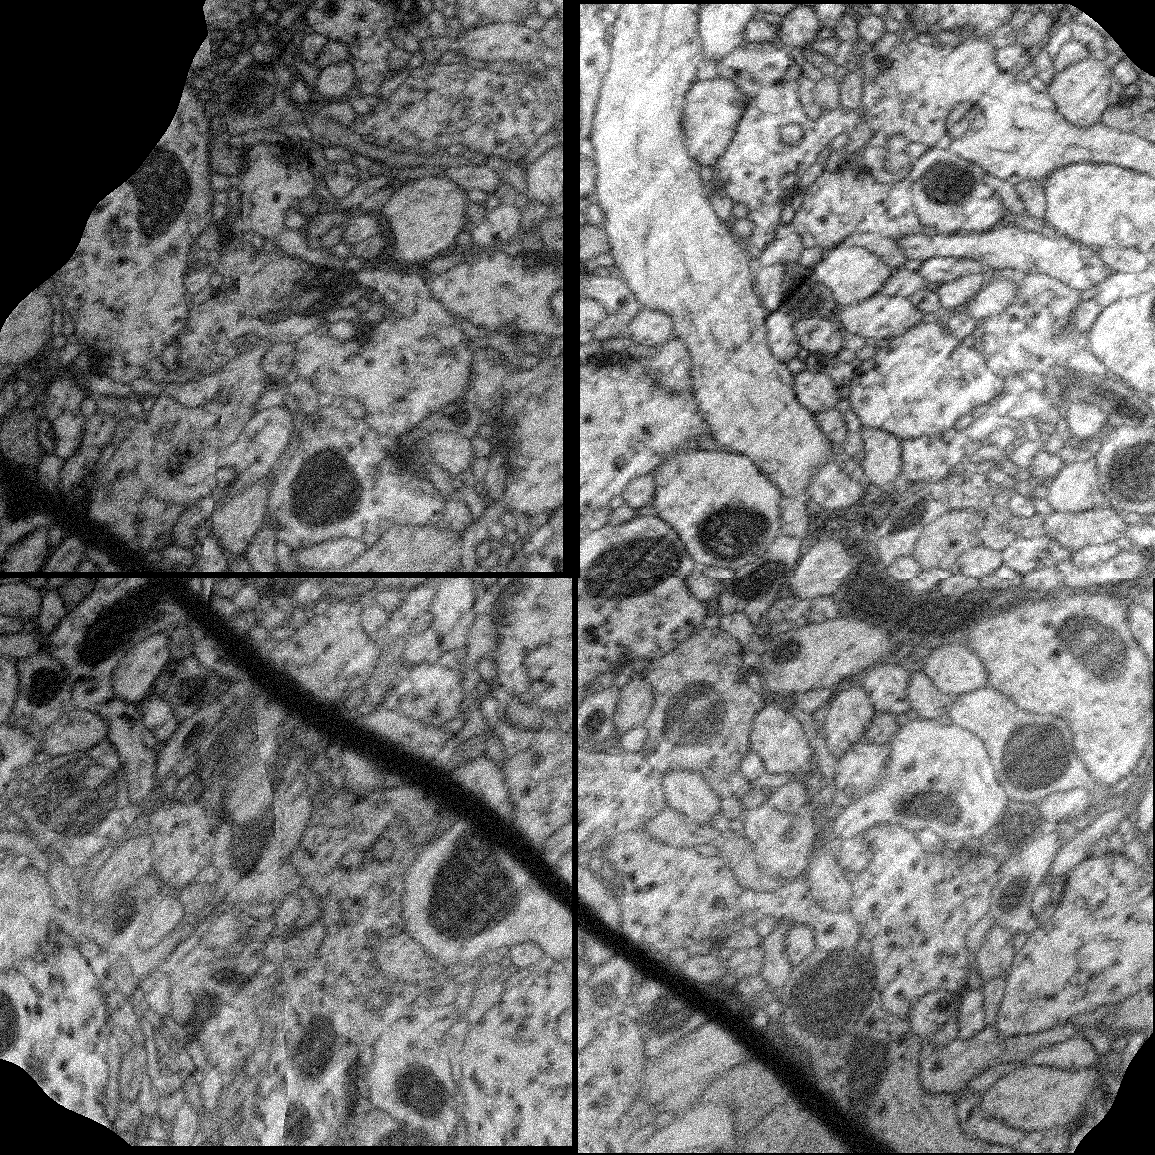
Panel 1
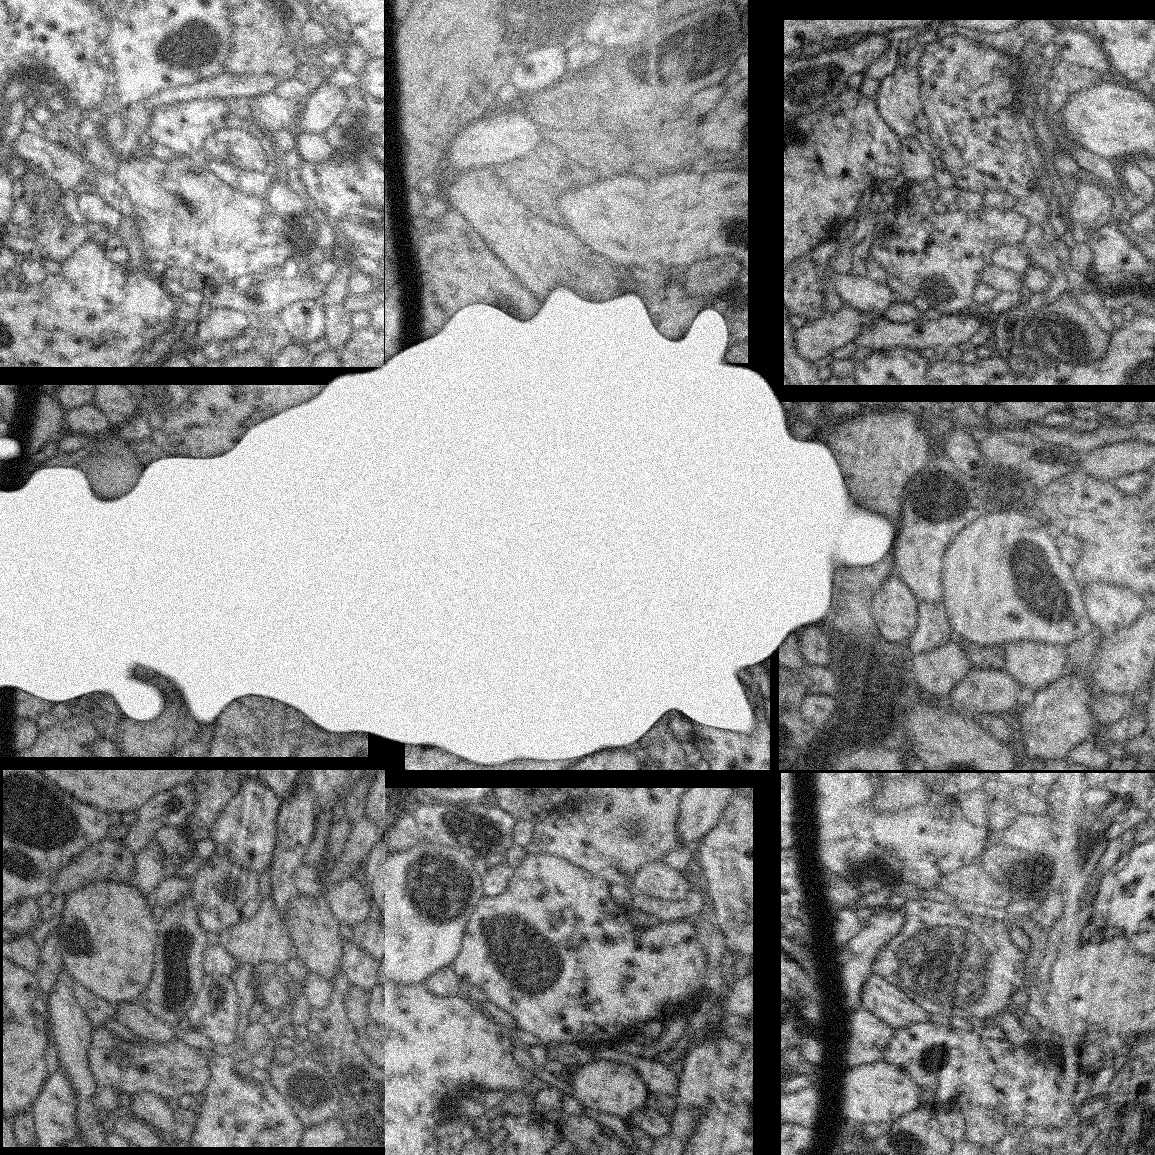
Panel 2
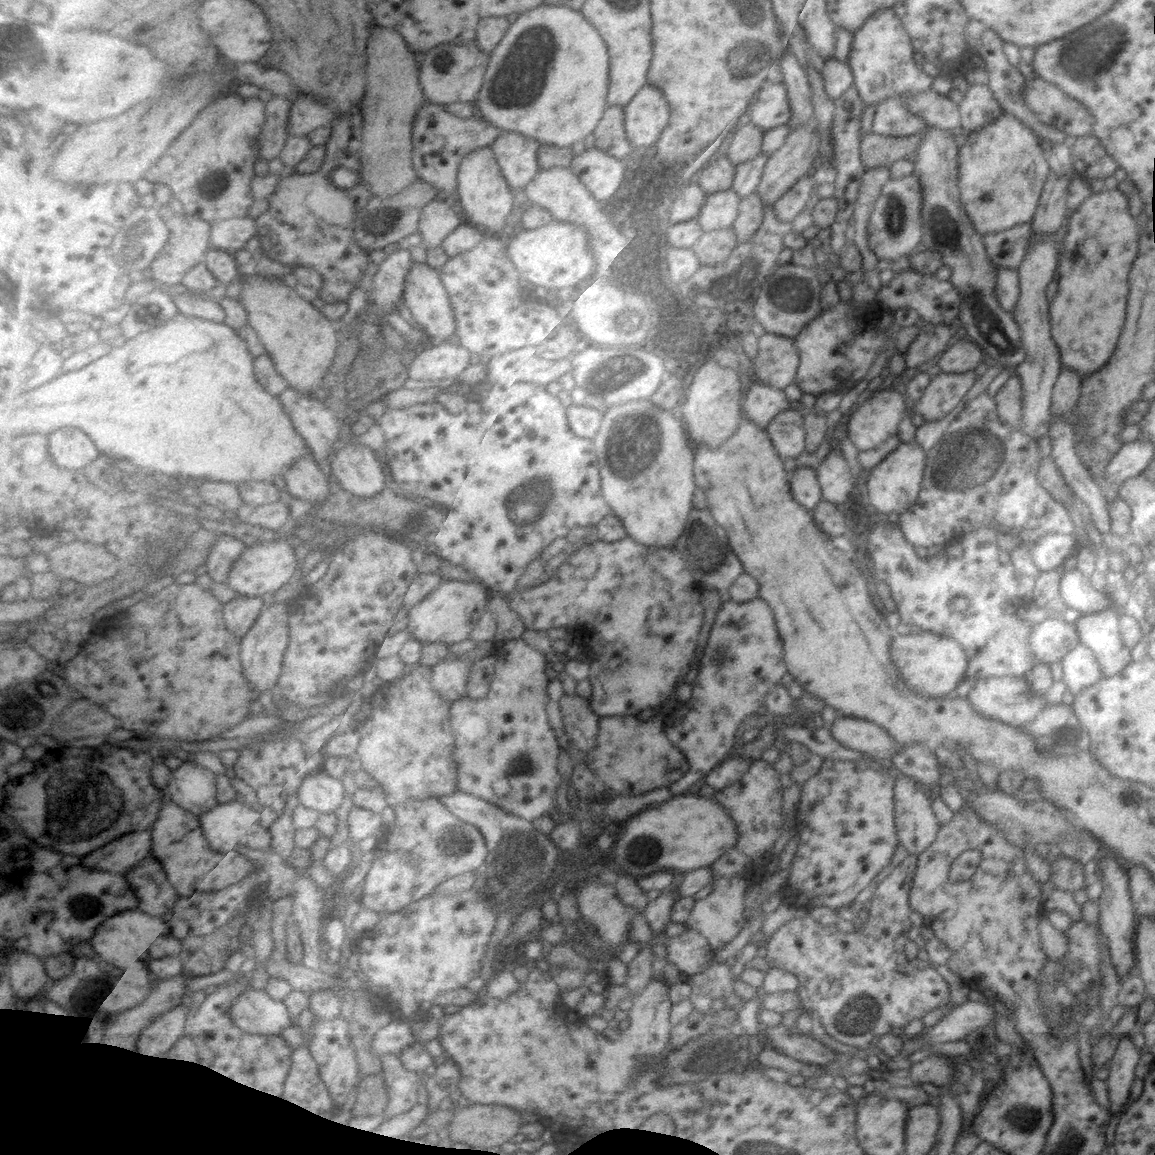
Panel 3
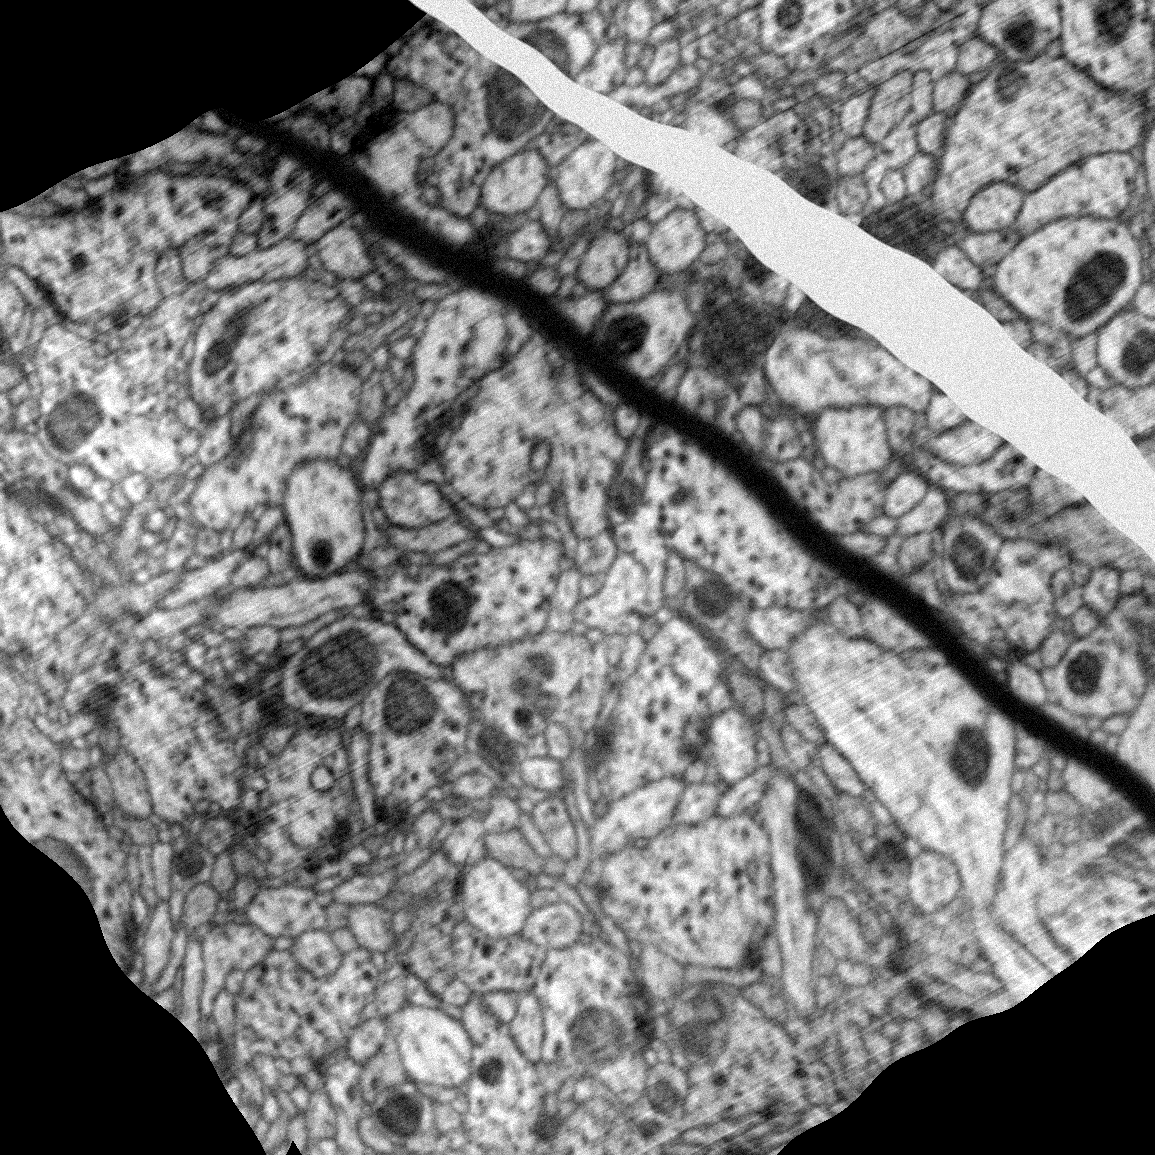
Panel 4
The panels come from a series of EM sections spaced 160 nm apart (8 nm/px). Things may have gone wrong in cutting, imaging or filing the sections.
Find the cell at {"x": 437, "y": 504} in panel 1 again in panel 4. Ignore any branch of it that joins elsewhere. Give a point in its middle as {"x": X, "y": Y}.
{"x": 474, "y": 602}

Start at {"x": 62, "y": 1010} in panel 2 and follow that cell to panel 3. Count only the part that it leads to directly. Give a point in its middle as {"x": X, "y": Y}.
{"x": 1050, "y": 214}

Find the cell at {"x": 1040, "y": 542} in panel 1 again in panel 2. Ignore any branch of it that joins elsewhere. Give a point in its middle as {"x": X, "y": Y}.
{"x": 361, "y": 971}

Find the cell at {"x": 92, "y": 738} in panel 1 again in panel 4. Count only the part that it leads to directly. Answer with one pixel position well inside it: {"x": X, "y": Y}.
{"x": 527, "y": 1031}

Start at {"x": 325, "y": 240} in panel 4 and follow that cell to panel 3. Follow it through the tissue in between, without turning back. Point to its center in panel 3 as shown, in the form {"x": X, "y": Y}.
{"x": 869, "y": 739}

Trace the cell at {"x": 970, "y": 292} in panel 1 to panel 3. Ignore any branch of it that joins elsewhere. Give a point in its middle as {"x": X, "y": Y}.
{"x": 964, "y": 356}

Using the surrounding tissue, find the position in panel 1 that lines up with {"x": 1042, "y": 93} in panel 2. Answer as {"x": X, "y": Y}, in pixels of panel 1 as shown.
{"x": 466, "y": 180}

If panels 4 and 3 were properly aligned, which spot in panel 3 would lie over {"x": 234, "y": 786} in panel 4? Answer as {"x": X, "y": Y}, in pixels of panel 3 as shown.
{"x": 460, "y": 1027}

